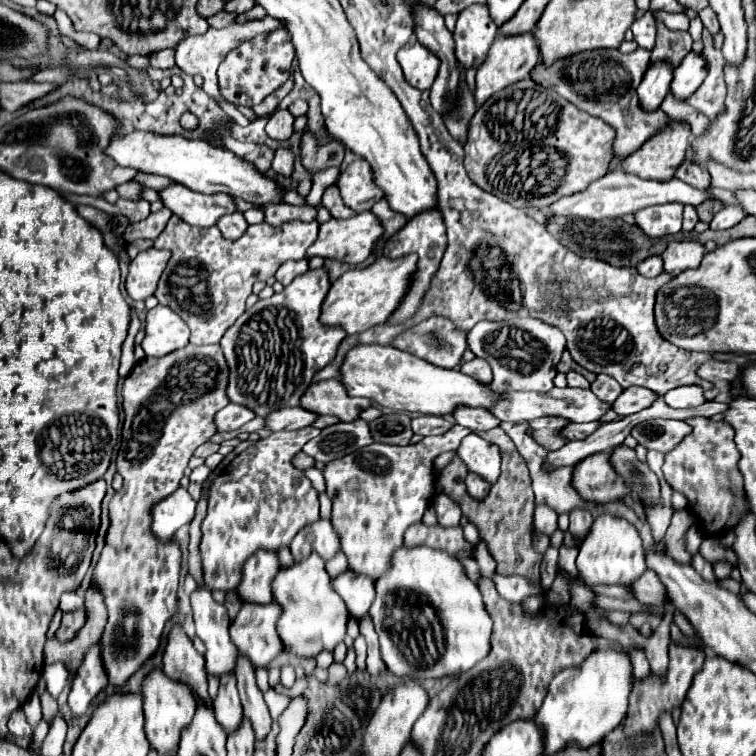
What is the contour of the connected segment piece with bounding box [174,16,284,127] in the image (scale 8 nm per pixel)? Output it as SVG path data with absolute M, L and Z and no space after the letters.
M262 18L262 20L250 20L246 24L232 24L228 28L222 28L222 30L214 30L210 28L206 34L200 34L200 36L186 36L186 40L180 40L176 46L174 46L174 58L176 58L176 66L186 72L186 74L200 74L204 78L204 92L208 92L210 96L214 96L214 100L218 100L218 104L227 114L229 118L235 121L238 125L245 127L248 126L251 121L246 118L234 105L229 102L224 102L220 90L218 90L218 76L216 76L216 70L220 66L220 62L226 58L226 54L234 48L238 48L242 42L258 36L258 34L266 34L266 32L272 32L276 28L282 28L284 24L276 18Z

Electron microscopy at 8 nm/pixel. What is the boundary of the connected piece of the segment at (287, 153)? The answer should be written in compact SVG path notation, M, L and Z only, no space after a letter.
M278 148L274 152L272 170L284 178L290 178L292 170L294 170L294 152L290 148Z

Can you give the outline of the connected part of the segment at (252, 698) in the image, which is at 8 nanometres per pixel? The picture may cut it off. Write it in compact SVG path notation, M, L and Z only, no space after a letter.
M238 656L236 680L238 680L238 694L240 694L242 708L244 708L244 716L250 720L252 730L254 730L254 740L256 742L264 740L266 734L272 728L272 718L268 714L268 708L266 708L266 702L262 698L262 692L256 686L254 668L242 656Z

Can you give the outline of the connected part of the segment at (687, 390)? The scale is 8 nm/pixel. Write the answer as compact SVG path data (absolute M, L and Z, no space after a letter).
M680 386L672 392L664 394L664 402L672 408L692 408L704 404L702 388L700 386Z

